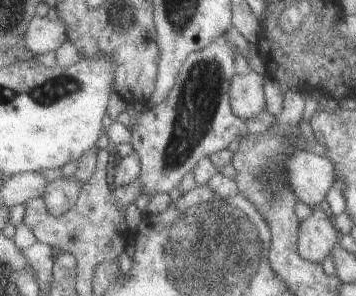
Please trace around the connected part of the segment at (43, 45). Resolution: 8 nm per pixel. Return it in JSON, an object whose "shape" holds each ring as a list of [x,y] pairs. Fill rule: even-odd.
{"shape":[[[35,16],[26,33],[24,46],[33,54],[41,55],[57,51],[69,41],[68,23],[61,18],[53,21],[49,17]]]}

